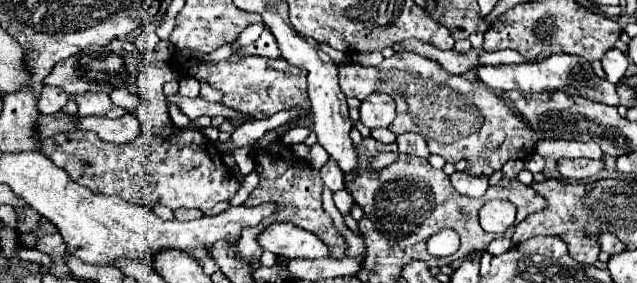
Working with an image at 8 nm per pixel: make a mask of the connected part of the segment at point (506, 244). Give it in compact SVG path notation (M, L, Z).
M497 238L490 243L487 247L487 252L492 256L498 256L506 251L510 250L513 247L511 239L508 238Z

